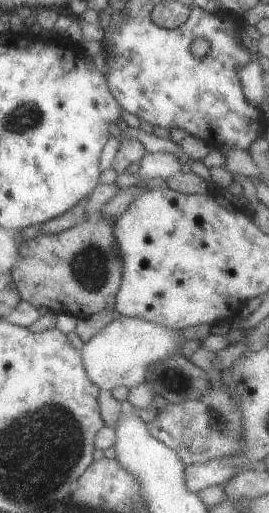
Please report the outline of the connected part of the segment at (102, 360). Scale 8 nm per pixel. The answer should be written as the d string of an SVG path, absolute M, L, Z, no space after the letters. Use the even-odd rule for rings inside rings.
M115 312L112 322L88 342L81 343L80 354L87 377L102 391L111 391L119 386L131 389L145 382L146 369L150 364L180 353L185 338L176 329Z

